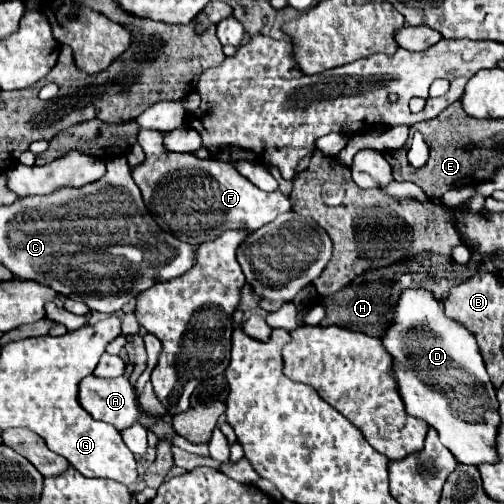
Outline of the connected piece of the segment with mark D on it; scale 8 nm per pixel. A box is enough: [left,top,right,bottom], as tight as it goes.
[382,290,500,464]

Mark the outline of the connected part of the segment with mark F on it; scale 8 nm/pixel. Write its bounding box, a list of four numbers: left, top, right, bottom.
[134,129,292,246]

